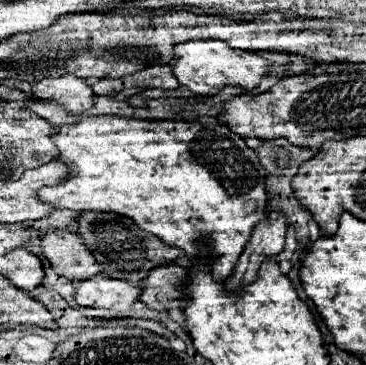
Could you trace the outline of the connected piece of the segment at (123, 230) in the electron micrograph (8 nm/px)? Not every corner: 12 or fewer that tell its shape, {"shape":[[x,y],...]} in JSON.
{"shape":[[89,212],[77,230],[109,278],[141,282],[179,248],[129,218]]}

